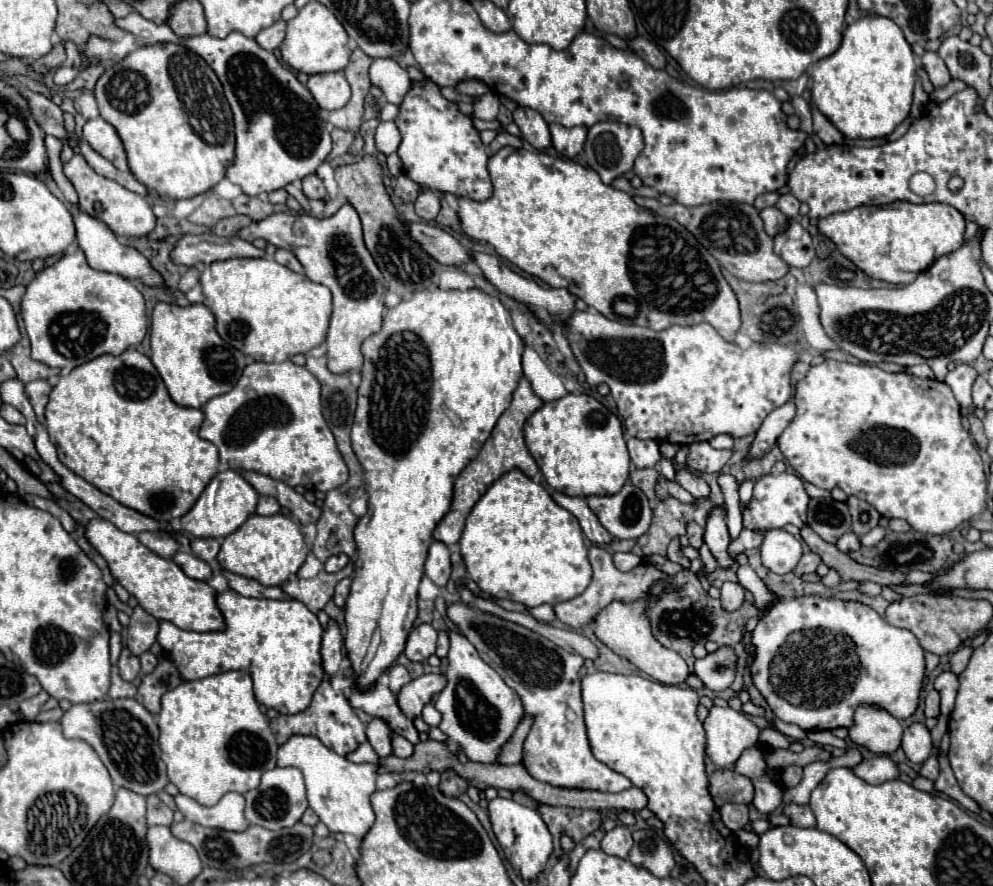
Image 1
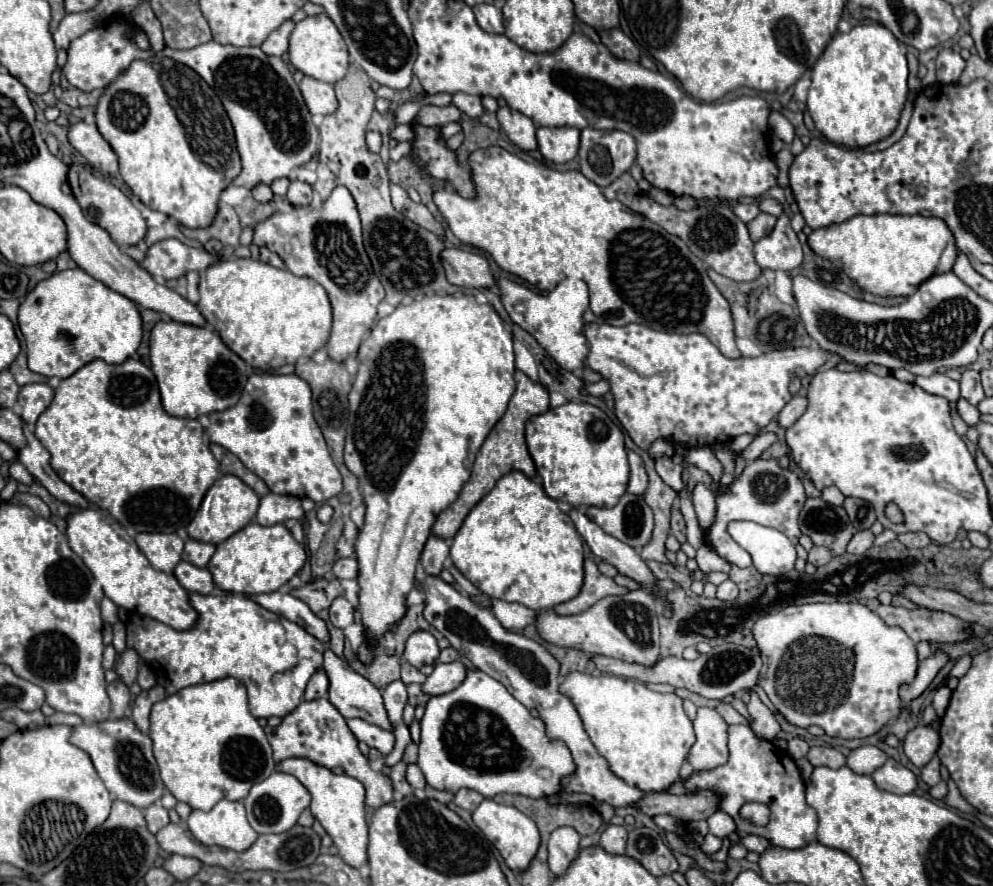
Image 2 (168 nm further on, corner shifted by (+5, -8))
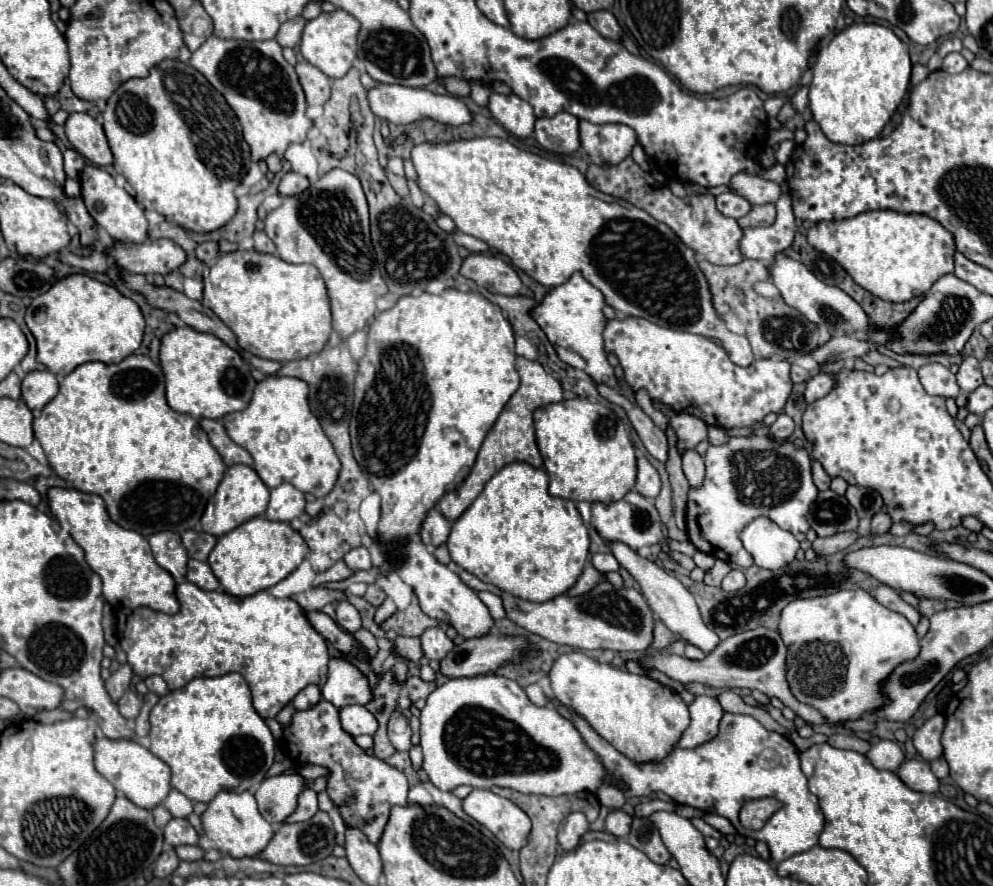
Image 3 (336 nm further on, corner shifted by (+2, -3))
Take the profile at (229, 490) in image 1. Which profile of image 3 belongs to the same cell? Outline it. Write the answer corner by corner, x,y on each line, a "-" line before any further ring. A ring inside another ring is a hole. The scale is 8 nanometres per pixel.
232,465
224,473
224,479
220,481
214,496
207,503
201,518
202,530
216,537
230,533
232,529
246,523
248,519
264,515
268,501
270,501
270,491
258,477
258,473
248,465

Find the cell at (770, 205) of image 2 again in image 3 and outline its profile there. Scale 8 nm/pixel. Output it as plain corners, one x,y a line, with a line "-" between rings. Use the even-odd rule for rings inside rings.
738,173
728,183
730,191
750,201
750,205
764,205
764,203
776,203
780,197
780,185
774,181
768,181
760,175
750,173

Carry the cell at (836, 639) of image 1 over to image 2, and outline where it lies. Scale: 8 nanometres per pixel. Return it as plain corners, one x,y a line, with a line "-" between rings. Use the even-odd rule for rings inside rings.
817,602
787,606
775,614
759,618
753,626
753,638
757,642
763,660
767,662
761,678
761,688
777,712
797,728
821,726
827,736
843,740
867,738
877,734
891,718
899,716
899,686
911,684
917,672
915,642
897,626
885,626
885,622
867,606
857,602
-
849,656
855,656
853,676
849,682

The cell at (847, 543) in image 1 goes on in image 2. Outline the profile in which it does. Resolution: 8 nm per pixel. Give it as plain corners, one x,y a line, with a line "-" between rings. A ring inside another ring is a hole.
863,530
863,532
857,532
853,534
851,542
847,544
847,552
849,554
863,554
867,552
871,546
873,546
873,532
871,530

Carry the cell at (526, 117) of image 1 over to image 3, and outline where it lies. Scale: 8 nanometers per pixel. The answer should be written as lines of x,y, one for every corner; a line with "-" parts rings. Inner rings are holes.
492,93
488,99
488,111
490,115
500,121
512,135
526,139
534,131
536,115
532,111
532,105
518,95
500,95

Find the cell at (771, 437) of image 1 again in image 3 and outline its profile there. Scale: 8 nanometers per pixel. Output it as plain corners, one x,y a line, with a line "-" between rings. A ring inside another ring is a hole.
818,373
818,375
814,375
814,377
806,383
804,399
806,399
808,403
812,403
812,401
828,395
834,385
836,385
836,373

